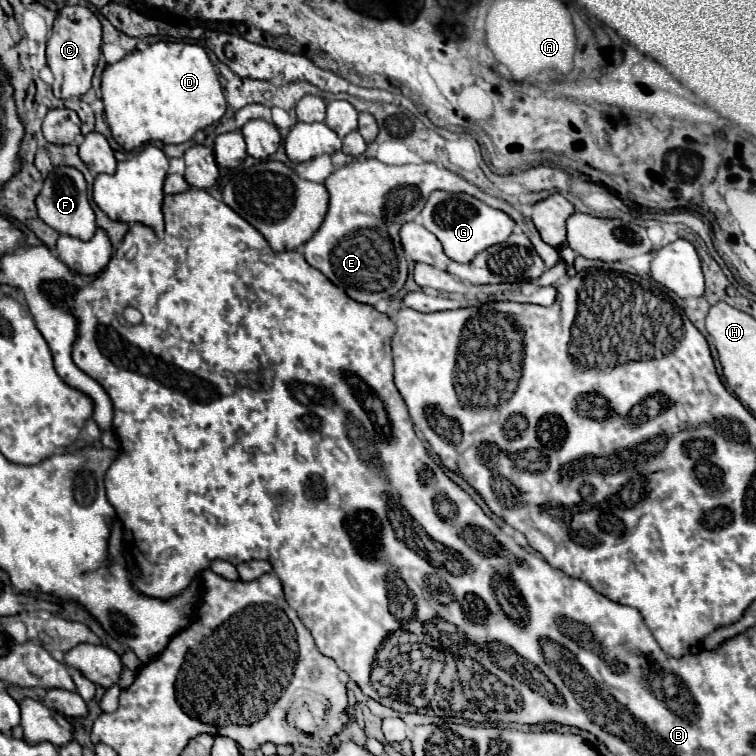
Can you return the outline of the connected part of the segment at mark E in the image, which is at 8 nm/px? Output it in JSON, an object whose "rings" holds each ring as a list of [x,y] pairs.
{"rings":[[[376,158],[354,160],[352,164],[336,168],[326,178],[324,186],[330,194],[328,212],[318,232],[302,246],[302,254],[310,266],[318,268],[332,284],[336,284],[340,290],[344,290],[352,300],[360,304],[374,306],[378,300],[392,298],[402,290],[406,282],[406,258],[400,246],[398,232],[402,224],[412,222],[420,214],[430,192],[434,190],[472,194],[488,206],[500,208],[530,238],[546,268],[552,268],[552,264],[556,264],[556,260],[560,258],[556,248],[540,240],[530,218],[522,216],[508,202],[486,194],[484,190],[466,182],[458,174],[446,168],[438,168],[432,162],[388,166],[378,162]]]}

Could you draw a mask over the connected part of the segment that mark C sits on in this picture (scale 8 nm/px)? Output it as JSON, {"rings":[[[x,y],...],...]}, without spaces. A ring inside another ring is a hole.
{"rings":[[[64,6],[58,12],[50,40],[48,40],[48,48],[46,48],[48,66],[54,74],[52,90],[56,96],[60,90],[60,98],[66,100],[66,98],[74,98],[74,96],[84,96],[90,90],[90,80],[92,80],[94,68],[100,58],[100,40],[102,40],[100,20],[88,8]]]}

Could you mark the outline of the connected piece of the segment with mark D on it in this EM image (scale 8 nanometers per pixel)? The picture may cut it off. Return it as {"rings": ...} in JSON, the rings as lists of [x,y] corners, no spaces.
{"rings":[[[156,42],[106,66],[102,102],[112,136],[124,150],[134,150],[152,140],[182,144],[198,130],[218,122],[226,112],[224,92],[206,50],[184,42]]]}

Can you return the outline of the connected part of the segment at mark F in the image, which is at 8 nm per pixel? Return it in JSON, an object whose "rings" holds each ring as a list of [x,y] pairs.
{"rings":[[[62,166],[62,168],[56,168],[54,172],[50,172],[40,196],[36,198],[36,208],[38,208],[38,216],[48,226],[52,226],[58,234],[74,236],[80,240],[90,240],[96,232],[94,212],[86,198],[86,180],[76,168]]]}

